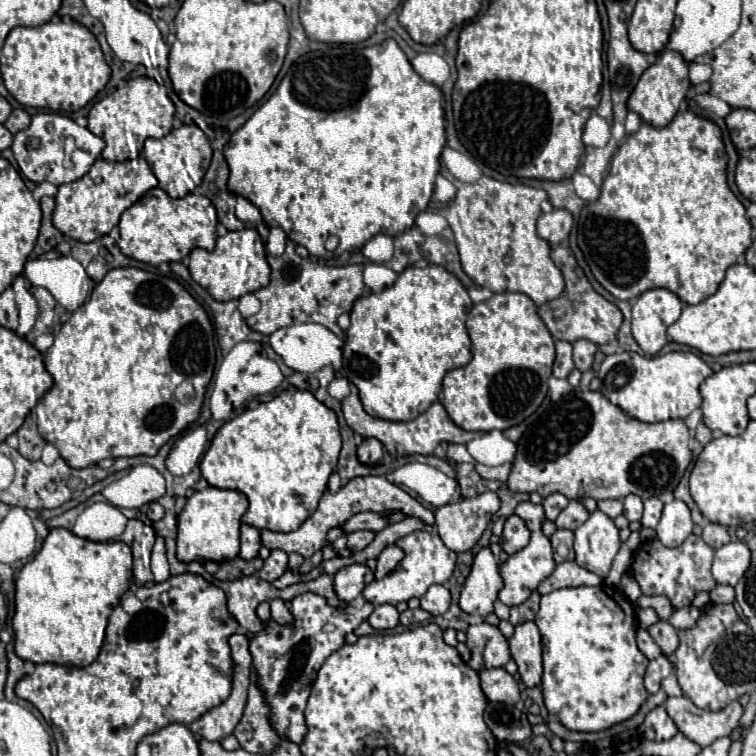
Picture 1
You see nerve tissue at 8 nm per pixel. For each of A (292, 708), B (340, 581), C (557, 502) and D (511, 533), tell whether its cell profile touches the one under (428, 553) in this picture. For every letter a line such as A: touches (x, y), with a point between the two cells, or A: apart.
A: touches (369, 602)
B: touches (365, 586)
C: apart
D: apart

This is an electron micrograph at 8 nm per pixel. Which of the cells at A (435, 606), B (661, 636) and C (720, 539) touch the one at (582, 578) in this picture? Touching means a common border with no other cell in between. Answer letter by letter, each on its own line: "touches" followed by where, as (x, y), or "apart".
A: apart
B: apart
C: apart

